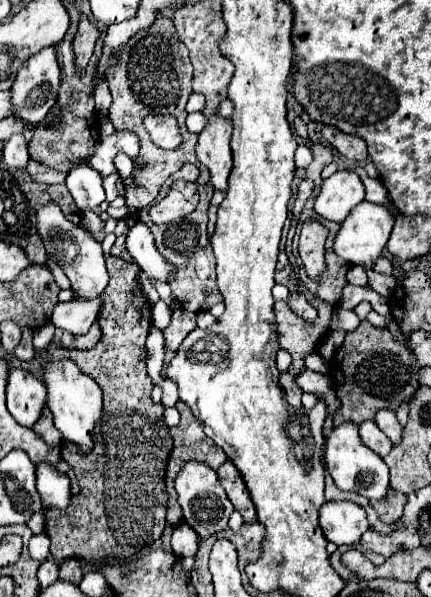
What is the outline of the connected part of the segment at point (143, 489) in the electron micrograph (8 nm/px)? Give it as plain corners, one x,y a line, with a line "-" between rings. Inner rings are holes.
107,257
107,271
109,271
109,285
103,293
103,305
99,311
99,325
105,329
99,345
87,351
77,349
63,349
55,343
47,347
49,357
67,357
79,365
81,373
87,373
93,377
101,389
105,399
105,415
99,421
97,433
95,433
95,451
89,457
83,457
79,449
63,441
63,459
71,465
71,469
77,475
81,493
79,497
71,499
71,505
67,511
59,509
45,509
45,535
51,539
51,557
53,561
61,563
63,559
81,559
89,561
95,567
101,563
109,563
113,559
129,559
141,549
149,547
153,541
157,541
165,529
165,505
167,505
167,491
165,491
165,467
171,453
171,437
169,429
163,423
163,405
157,405
151,401
153,391
153,379
147,373
147,349
145,339
151,327
151,305
143,297
139,281
137,281
137,265
127,263
117,257

